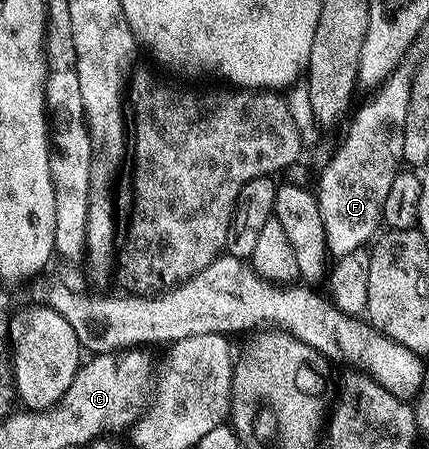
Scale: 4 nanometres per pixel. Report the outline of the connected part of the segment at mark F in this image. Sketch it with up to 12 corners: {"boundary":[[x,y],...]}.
{"boundary":[[410,75],[355,115],[316,194],[331,256],[369,244],[404,167]]}

